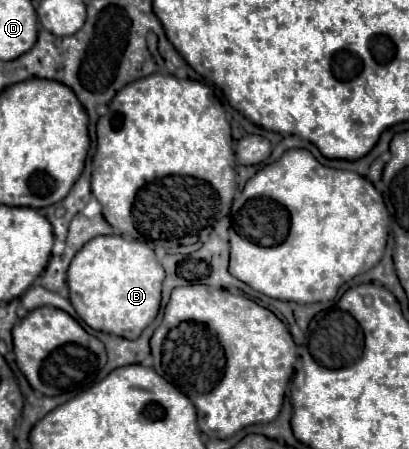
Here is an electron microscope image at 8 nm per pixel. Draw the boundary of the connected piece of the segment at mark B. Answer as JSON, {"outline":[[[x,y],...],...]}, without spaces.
{"outline":[[[97,236],[77,252],[69,264],[69,300],[79,318],[93,330],[135,340],[147,328],[161,304],[165,270],[145,242],[129,242],[121,236]]]}

